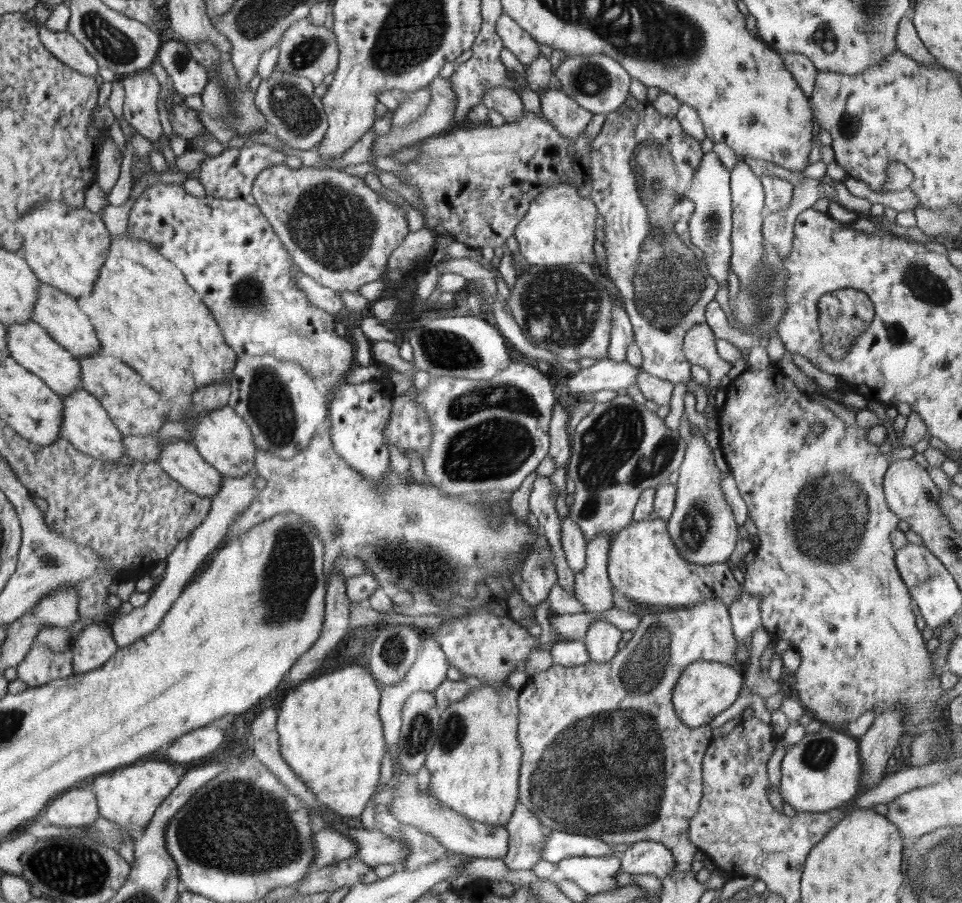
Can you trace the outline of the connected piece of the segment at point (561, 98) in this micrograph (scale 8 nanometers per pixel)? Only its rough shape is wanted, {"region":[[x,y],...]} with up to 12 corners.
{"region":[[556,84],[539,94],[542,114],[563,137],[594,116]]}

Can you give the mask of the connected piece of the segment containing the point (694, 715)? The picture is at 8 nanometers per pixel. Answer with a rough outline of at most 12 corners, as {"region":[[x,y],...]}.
{"region":[[721,663],[686,666],[673,686],[678,718],[703,729],[744,690]]}

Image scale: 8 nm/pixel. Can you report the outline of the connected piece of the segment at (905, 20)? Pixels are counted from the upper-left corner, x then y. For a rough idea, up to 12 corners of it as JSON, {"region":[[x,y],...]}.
{"region":[[911,12],[898,23],[898,51],[922,63],[936,65],[918,37]]}

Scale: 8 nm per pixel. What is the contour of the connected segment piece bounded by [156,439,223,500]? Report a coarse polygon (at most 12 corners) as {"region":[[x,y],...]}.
{"region":[[184,439],[166,441],[157,463],[210,500],[223,476]]}

